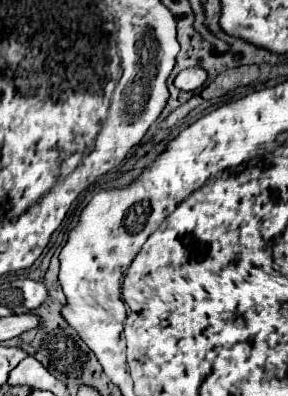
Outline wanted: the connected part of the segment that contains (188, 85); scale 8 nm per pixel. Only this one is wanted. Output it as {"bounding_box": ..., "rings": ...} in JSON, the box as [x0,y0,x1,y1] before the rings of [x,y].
{"bounding_box":[174,67,206,91],"rings":[[[192,67],[192,69],[184,69],[178,73],[178,77],[174,79],[174,85],[182,91],[196,91],[204,85],[206,81],[206,71],[200,67]]]}

